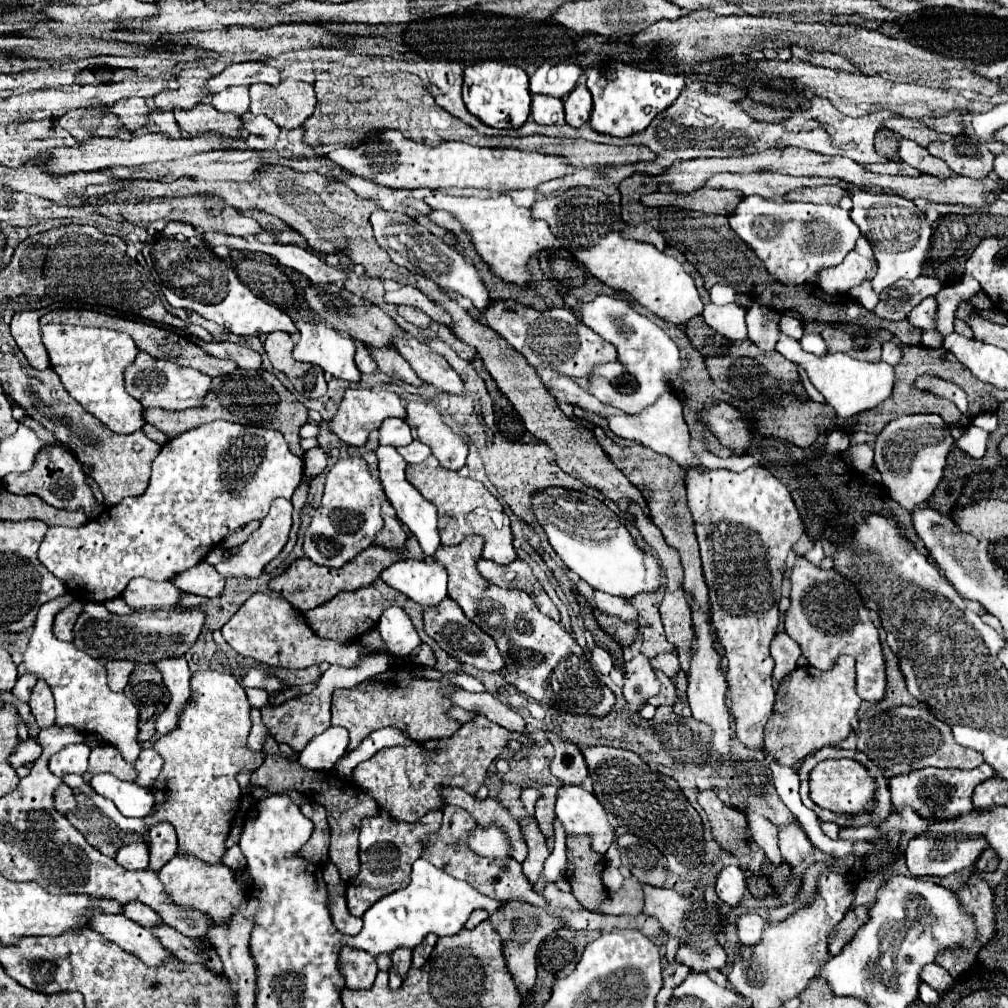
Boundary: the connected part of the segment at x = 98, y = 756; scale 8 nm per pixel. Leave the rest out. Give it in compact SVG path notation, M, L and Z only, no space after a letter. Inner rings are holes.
M103 744L103 746L97 746L97 748L91 750L89 772L91 774L109 772L123 782L133 782L137 778L137 772L135 772L133 764L127 764L121 758L121 752L117 748L111 748L111 744Z

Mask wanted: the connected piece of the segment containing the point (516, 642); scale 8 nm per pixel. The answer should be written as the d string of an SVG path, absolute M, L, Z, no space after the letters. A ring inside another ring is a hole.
M469 536L459 546L441 546L433 560L441 562L449 572L449 598L463 608L471 622L475 622L497 642L497 648L507 664L507 668L503 668L503 674L507 674L503 676L507 684L561 712L595 718L607 716L615 704L615 696L597 678L577 640L555 620L541 614L525 592L499 588L487 582L475 568L481 552L483 538Z

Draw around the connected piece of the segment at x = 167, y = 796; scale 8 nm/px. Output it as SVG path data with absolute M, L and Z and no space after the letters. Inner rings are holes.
M213 670L195 672L191 692L191 700L179 716L177 730L155 742L155 752L165 758L165 766L153 782L153 812L143 820L147 828L161 820L171 822L179 836L179 852L193 854L207 864L219 864L227 850L225 840L241 802L237 776L257 770L265 754L247 748L251 704L235 676Z

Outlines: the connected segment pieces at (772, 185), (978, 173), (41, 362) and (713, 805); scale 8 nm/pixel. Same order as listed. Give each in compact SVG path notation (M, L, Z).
M751 172L751 174L715 174L705 182L705 188L731 188L741 190L743 196L763 196L769 200L781 200L789 190L805 188L805 186L821 186L821 184L837 184L849 194L853 192L853 184L847 184L839 178L795 178L775 172Z
M955 136L949 142L933 142L927 152L941 158L955 174L967 178L985 178L993 170L993 154L985 142L969 136Z
M45 308L31 310L31 312L15 314L11 320L11 334L13 334L17 346L23 350L29 364L37 370L49 368L49 356L41 342L41 330L39 330L39 318L45 314L47 314Z
M715 790L697 792L697 800L709 816L711 834L719 842L719 846L737 856L741 860L741 868L761 868L765 854L753 842L745 816L739 810L725 806L717 798Z

